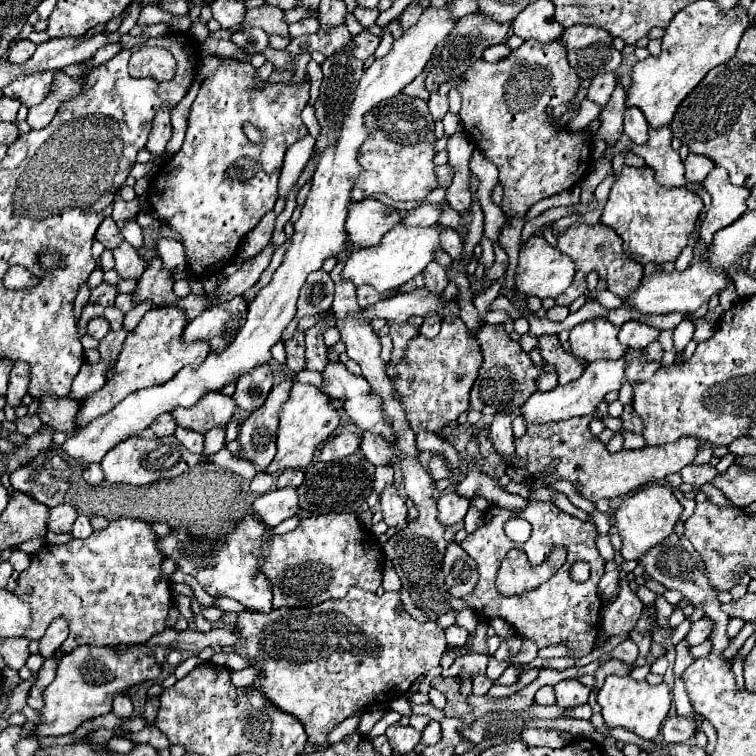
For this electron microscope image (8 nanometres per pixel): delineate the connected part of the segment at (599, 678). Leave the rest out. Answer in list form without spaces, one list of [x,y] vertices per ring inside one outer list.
[[[609,659],[605,663],[599,665],[599,669],[595,671],[595,691],[603,687],[603,681],[609,677],[609,675],[629,675],[631,673],[631,667],[629,665],[623,665],[621,661],[615,661],[615,659]]]

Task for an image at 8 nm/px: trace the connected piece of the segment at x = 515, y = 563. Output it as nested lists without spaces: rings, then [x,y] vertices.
[[[555,547],[551,557],[540,565],[533,565],[526,554],[512,549],[502,561],[497,575],[497,589],[505,595],[515,595],[529,591],[550,579],[555,571],[565,563],[565,549]]]

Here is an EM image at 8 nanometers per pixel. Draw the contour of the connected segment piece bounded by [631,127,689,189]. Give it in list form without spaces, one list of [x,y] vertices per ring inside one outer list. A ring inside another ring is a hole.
[[[663,127],[663,129],[649,129],[649,141],[645,145],[631,145],[631,152],[641,155],[647,163],[647,167],[651,167],[653,161],[653,171],[655,171],[655,179],[659,185],[667,187],[667,189],[675,189],[675,187],[689,187],[685,181],[685,169],[683,169],[683,161],[679,157],[677,151],[671,149],[671,129]]]

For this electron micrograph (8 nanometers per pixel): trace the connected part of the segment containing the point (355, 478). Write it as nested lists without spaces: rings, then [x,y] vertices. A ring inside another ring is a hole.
[[[361,451],[333,463],[323,463],[323,461],[313,463],[305,469],[305,479],[297,487],[299,505],[301,509],[307,509],[317,515],[361,511],[361,505],[373,491],[373,479],[375,479],[373,475],[375,475],[375,467],[363,457]]]

